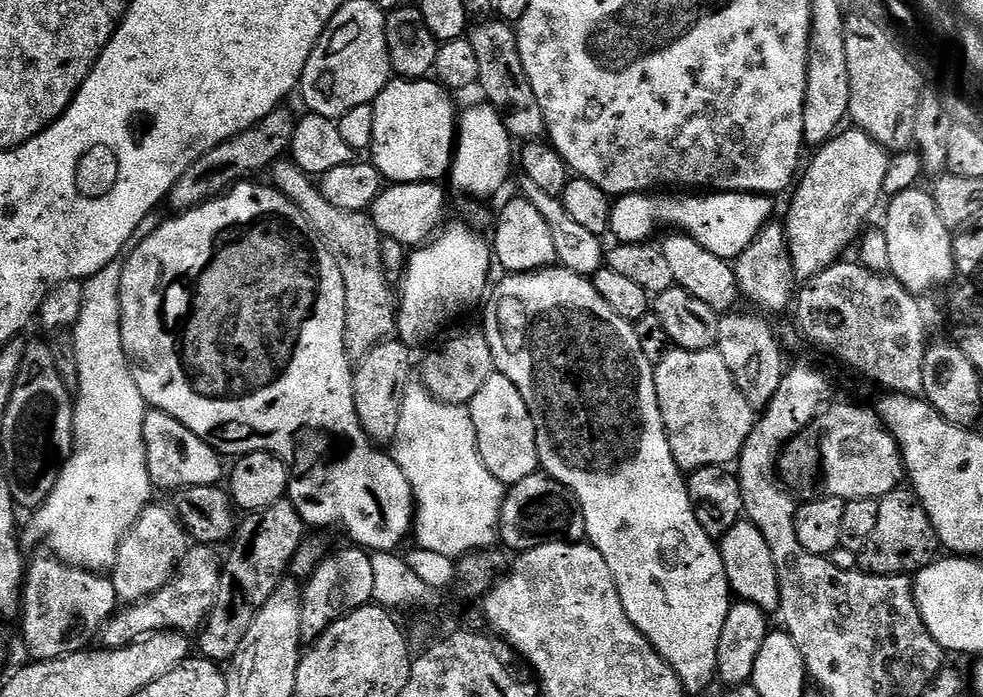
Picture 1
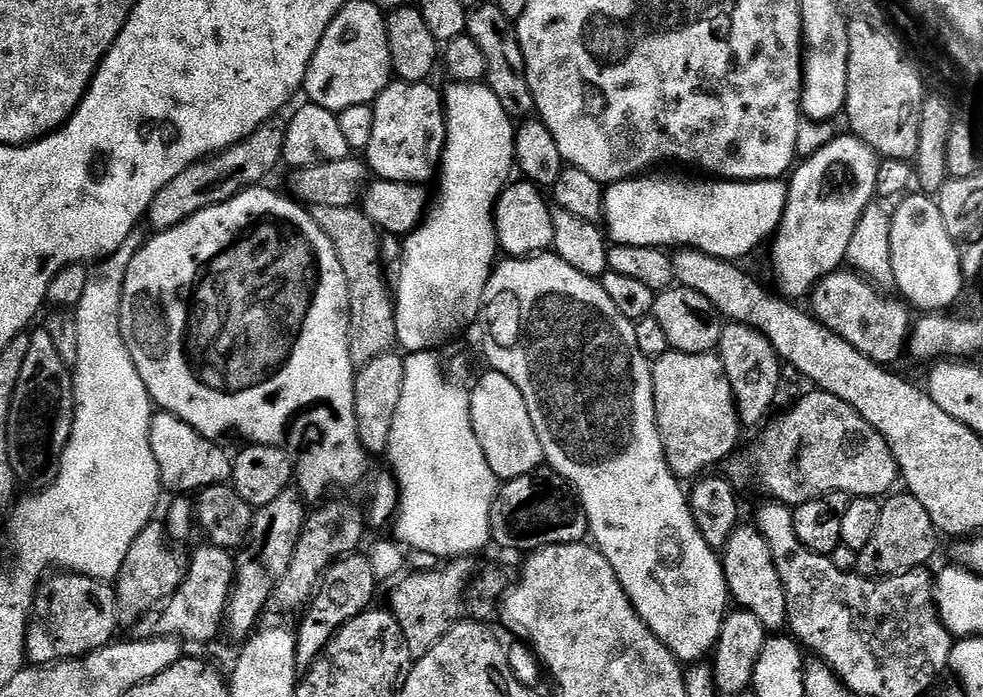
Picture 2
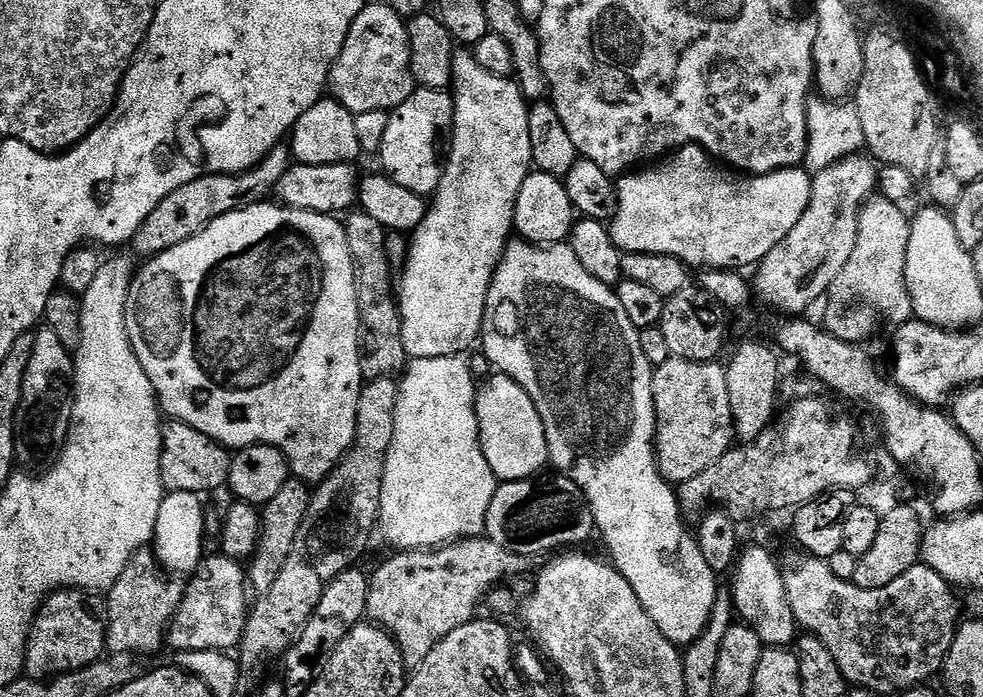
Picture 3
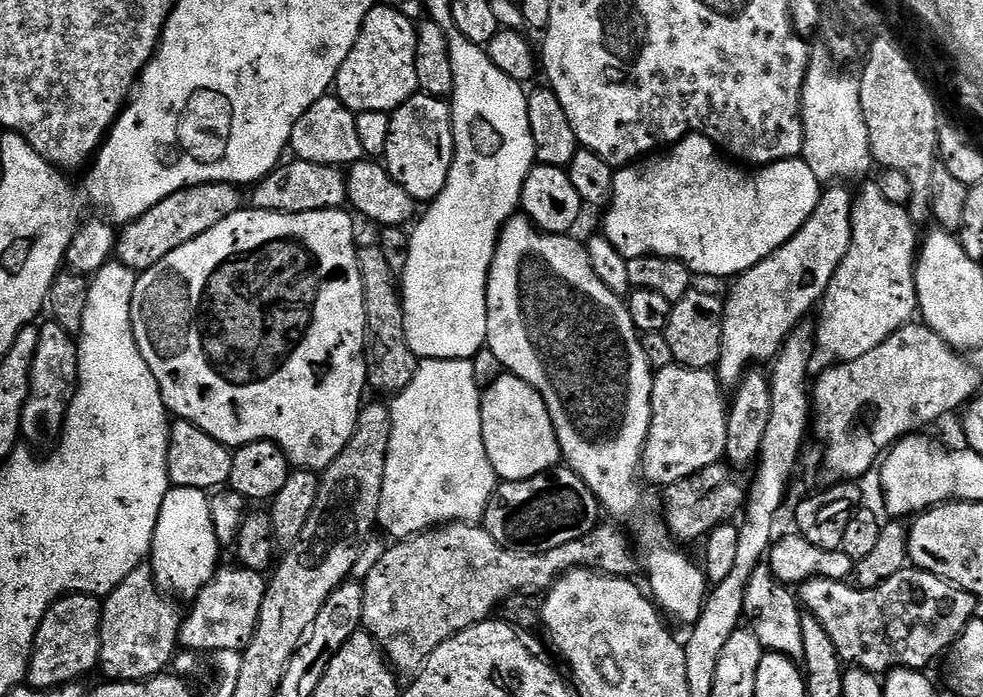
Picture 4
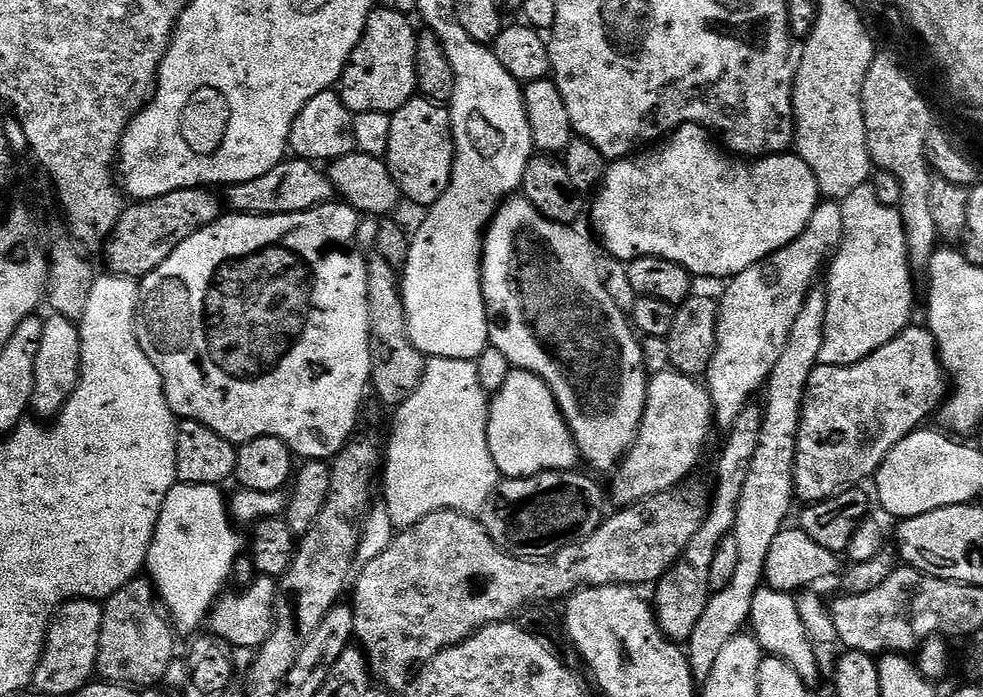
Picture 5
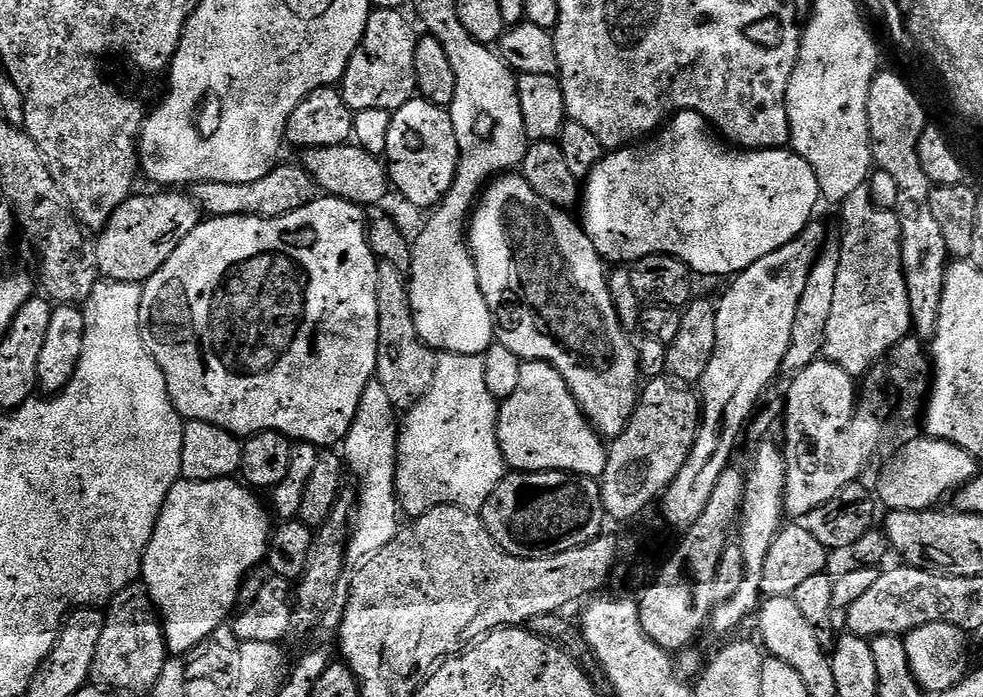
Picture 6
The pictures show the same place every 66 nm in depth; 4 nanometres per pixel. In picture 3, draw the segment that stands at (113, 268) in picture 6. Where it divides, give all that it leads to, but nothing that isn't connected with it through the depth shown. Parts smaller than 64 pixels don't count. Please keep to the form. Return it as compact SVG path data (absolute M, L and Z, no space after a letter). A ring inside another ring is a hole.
M253 170L243 174L225 174L223 176L199 176L194 182L190 182L179 188L174 194L170 194L166 198L162 198L162 202L158 202L158 206L146 218L146 222L136 232L134 247L136 252L143 258L155 258L160 253L170 250L174 246L178 246L182 242L186 242L194 234L198 234L207 224L214 218L222 218L226 214L230 214L239 208L248 207L250 200L247 196L252 196L260 187L263 186L264 180L259 176L259 171Z

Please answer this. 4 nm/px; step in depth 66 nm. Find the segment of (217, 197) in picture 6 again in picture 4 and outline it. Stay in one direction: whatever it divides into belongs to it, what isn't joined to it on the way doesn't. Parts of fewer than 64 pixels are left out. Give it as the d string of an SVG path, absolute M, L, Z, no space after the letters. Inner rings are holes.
M292 158L265 176L251 192L250 204L257 212L317 212L327 208L344 208L348 204L348 178L339 167Z

